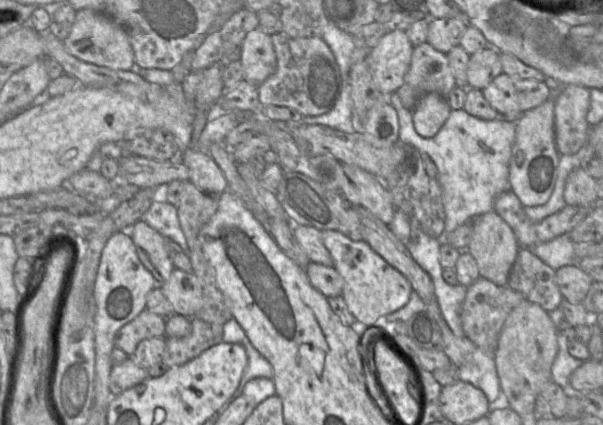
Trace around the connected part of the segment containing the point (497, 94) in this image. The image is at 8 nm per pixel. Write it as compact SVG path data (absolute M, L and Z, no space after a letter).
M505 73L494 78L482 92L500 117L522 115L551 99L551 90L545 82L514 78Z

